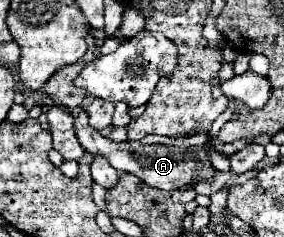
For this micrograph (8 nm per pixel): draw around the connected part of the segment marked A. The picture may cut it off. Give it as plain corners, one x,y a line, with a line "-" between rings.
79,113
75,117
73,129
75,129
79,143
85,147
87,153
105,155
113,167
119,167
119,163
127,163
127,169
119,169
119,171
133,173
141,181
145,181
145,183
149,183
151,187
157,187
157,189
165,189
165,191
181,189
191,181
193,183
207,181
207,179
213,179
219,173
215,169
215,165
211,163
211,155
209,155
209,149
207,149
207,143
213,139
209,133
201,133
201,135
193,135
193,137
185,137
185,139
147,135
141,141
121,141
121,143
117,143
117,141
103,137
99,131
95,131
89,125
87,113

